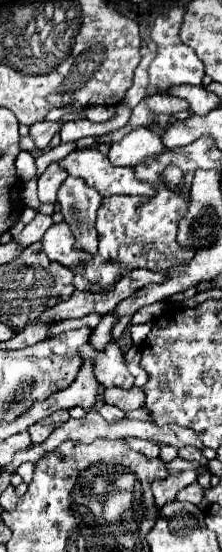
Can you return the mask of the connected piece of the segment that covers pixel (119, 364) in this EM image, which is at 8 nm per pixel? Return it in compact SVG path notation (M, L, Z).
M111 343L103 353L85 345L81 353L83 353L83 361L89 357L95 361L95 375L97 375L97 381L101 381L101 385L121 387L121 389L133 387L133 375L127 371L123 353L117 343Z

